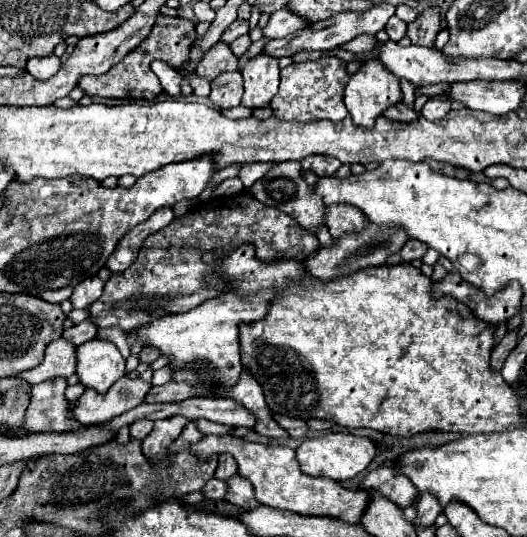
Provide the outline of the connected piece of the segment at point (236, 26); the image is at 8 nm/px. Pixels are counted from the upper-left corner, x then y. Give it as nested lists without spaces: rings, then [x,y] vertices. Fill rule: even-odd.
[[[237,19],[237,21],[233,21],[229,27],[227,27],[227,31],[223,33],[223,41],[227,41],[227,43],[231,43],[231,41],[235,41],[237,37],[241,37],[241,35],[245,35],[245,33],[249,33],[249,21],[241,21],[241,19]]]

